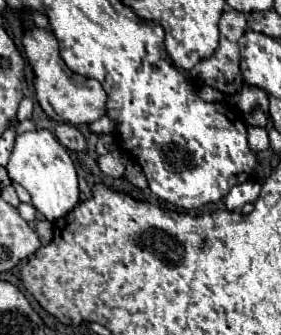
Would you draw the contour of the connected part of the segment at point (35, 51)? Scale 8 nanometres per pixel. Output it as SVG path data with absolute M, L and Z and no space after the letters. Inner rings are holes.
M33 28L31 32L23 34L23 48L35 74L35 98L49 118L79 126L105 116L105 90L101 88L101 84L97 84L97 80L77 76L69 72L69 68L65 68L65 62L57 52L57 40L53 40L53 34L49 30Z

